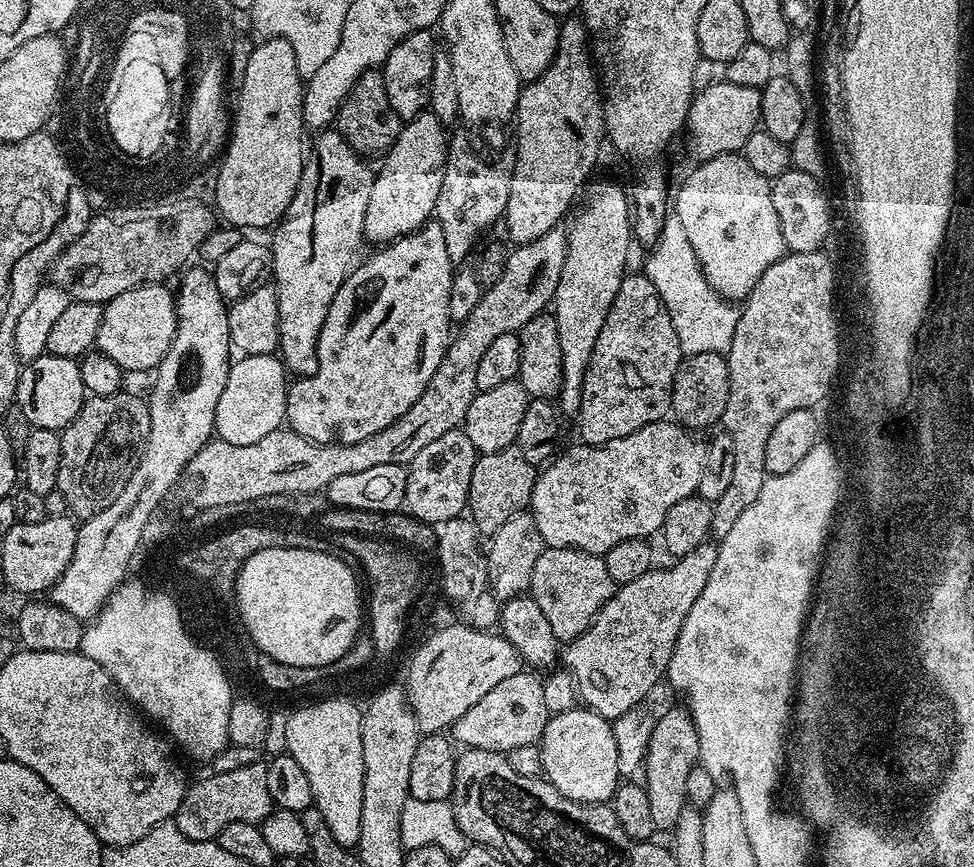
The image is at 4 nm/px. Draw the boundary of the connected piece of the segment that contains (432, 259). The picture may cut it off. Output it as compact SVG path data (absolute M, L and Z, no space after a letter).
M435 222L423 224L418 231L411 232L409 236L400 236L390 244L377 247L373 252L376 253L365 264L357 263L353 267L342 282L338 294L334 294L334 302L330 302L330 310L326 314L326 322L322 326L322 334L318 338L316 347L318 370L313 376L293 379L288 386L287 427L302 434L302 438L319 444L362 442L364 438L370 438L378 434L380 430L386 430L386 426L398 422L398 418L402 418L402 414L406 414L418 402L418 398L422 398L422 392L426 390L426 386L430 386L430 380L434 378L434 372L438 370L450 343L450 333L454 328L454 321L450 314L450 286L454 275L454 265L450 262L449 251L446 250L446 237L442 234L442 226Z

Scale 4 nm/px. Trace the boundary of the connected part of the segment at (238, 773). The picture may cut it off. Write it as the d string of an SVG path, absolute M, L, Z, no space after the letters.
M267 763L240 764L225 772L216 772L205 780L191 785L178 806L174 823L186 838L191 840L216 840L221 830L230 822L250 822L259 824L274 811L270 789L266 786Z

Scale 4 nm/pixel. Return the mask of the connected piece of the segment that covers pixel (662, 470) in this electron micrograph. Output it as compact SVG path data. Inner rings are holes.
M665 418L658 422L650 422L646 426L642 426L642 430L634 430L634 434L626 434L626 438L614 438L614 442L579 446L580 448L572 448L569 452L561 451L537 475L530 505L532 517L538 526L538 534L542 534L545 545L550 548L577 548L595 556L604 556L612 547L618 545L620 542L625 542L627 539L652 538L655 532L657 535L663 529L666 522L666 514L670 514L670 508L677 505L678 502L682 502L684 498L697 495L696 487L698 486L698 482L702 482L708 445L703 439L700 441L696 436L699 435L693 434L689 429L673 422L671 419Z

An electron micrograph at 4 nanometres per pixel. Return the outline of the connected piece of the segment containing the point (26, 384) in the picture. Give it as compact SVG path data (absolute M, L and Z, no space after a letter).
M45 354L27 361L20 369L15 405L22 410L32 428L60 432L70 422L74 422L85 399L82 374L76 360Z

